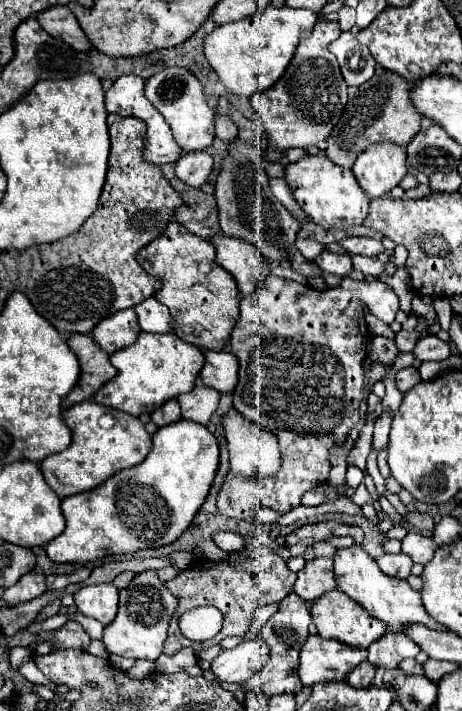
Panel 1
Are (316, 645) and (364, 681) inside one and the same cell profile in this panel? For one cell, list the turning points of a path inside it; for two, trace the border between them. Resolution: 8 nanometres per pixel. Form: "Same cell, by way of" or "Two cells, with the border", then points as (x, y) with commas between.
Two cells, with the border (345, 681), (346, 676), (356, 666), (359, 666), (364, 660), (368, 659)

